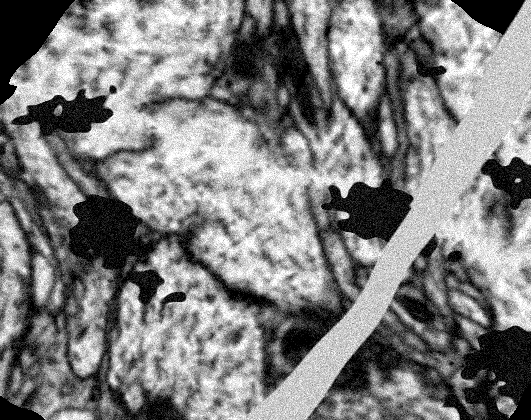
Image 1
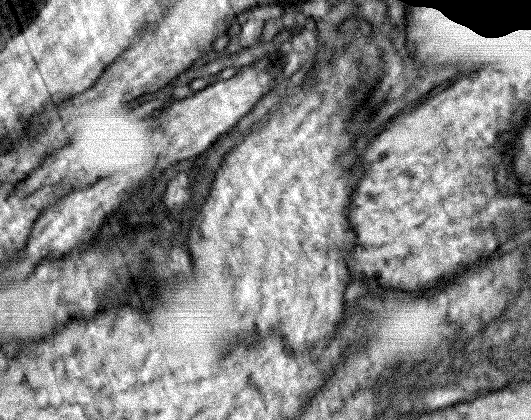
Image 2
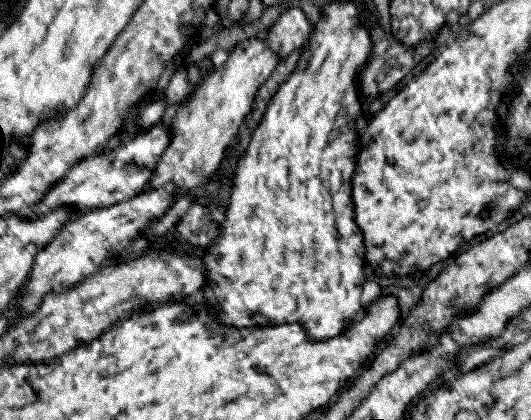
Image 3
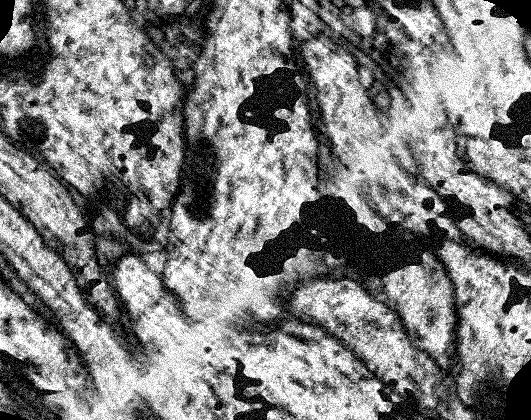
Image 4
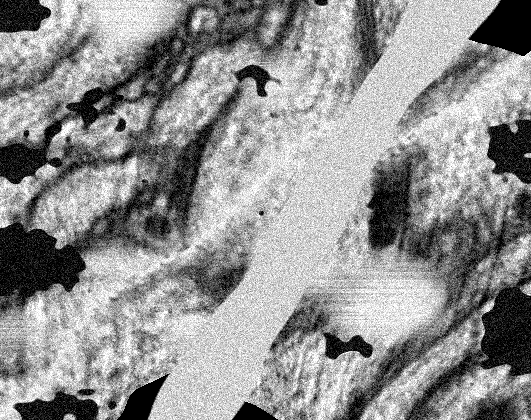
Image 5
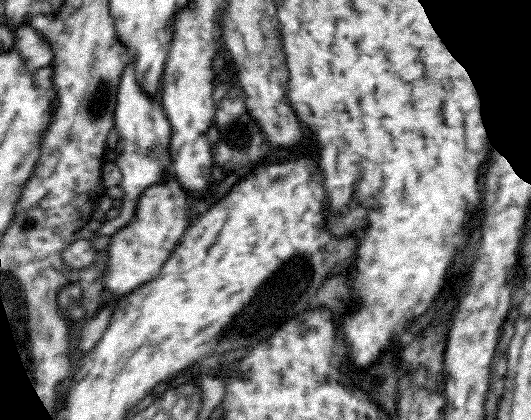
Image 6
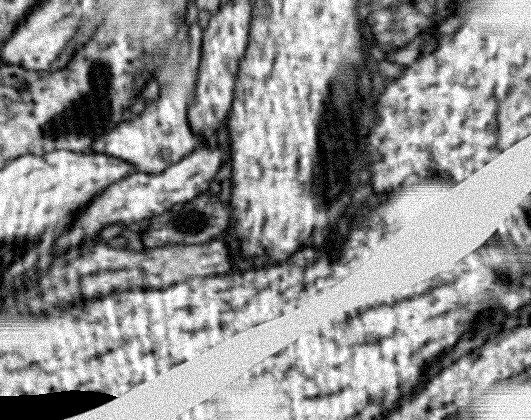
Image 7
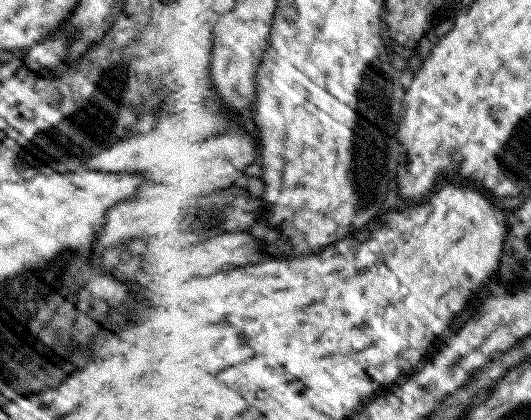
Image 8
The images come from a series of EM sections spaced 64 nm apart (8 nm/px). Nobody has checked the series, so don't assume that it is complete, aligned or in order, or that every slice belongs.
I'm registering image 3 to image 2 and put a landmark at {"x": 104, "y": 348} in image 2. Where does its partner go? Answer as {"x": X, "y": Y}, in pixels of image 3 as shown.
{"x": 107, "y": 356}

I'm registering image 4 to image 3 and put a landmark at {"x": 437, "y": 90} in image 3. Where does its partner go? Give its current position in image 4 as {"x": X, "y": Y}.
{"x": 125, "y": 45}

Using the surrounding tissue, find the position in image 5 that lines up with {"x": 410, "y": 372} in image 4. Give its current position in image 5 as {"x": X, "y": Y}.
{"x": 50, "y": 324}

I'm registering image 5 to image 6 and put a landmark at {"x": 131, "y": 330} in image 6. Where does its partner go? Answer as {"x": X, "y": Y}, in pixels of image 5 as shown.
{"x": 305, "y": 36}

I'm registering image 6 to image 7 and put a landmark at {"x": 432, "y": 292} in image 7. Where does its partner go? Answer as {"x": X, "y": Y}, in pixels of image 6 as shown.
{"x": 374, "y": 311}

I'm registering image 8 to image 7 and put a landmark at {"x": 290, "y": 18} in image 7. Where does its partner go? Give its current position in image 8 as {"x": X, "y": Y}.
{"x": 319, "y": 23}

